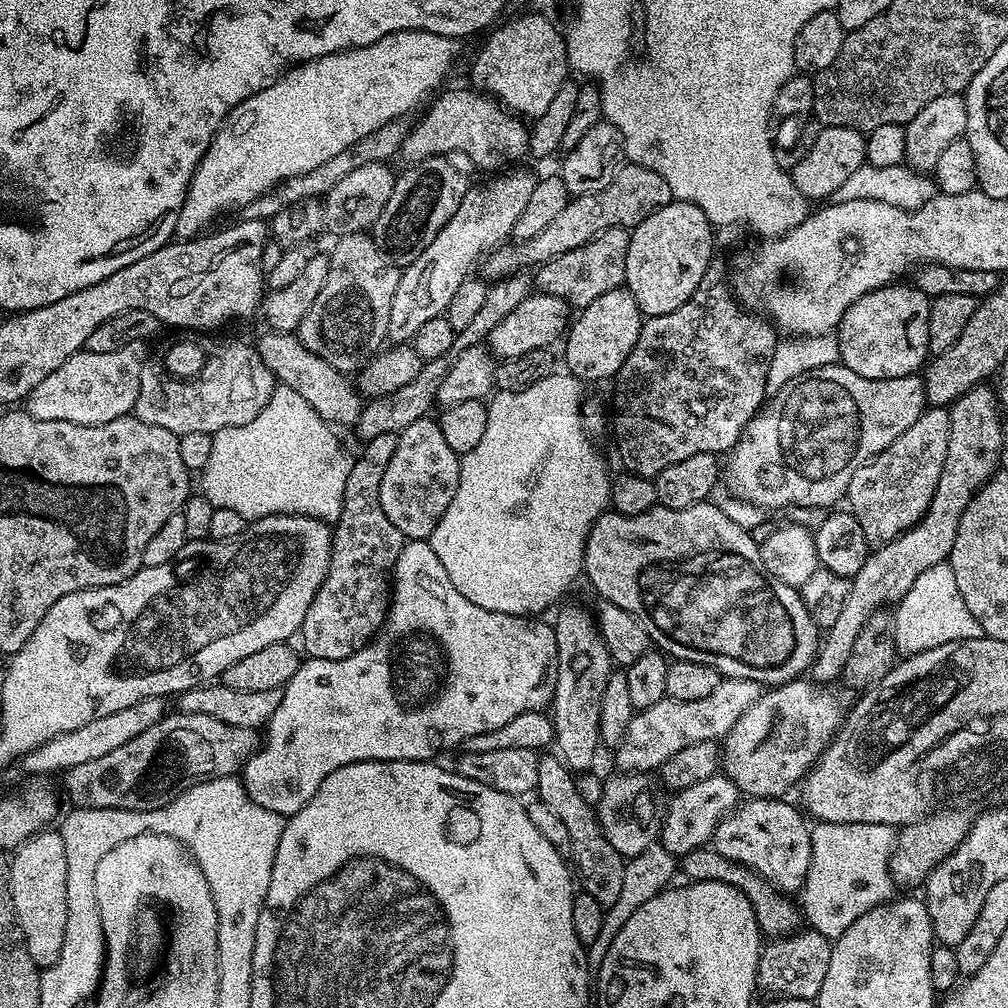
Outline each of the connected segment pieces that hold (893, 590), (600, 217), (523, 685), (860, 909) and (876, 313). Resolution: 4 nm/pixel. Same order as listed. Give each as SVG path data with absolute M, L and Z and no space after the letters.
M987 383L978 384L976 387L971 388L966 394L962 394L951 406L948 408L948 413L950 414L950 442L946 442L946 462L942 462L942 478L938 478L938 486L934 490L934 498L930 502L928 507L928 513L924 515L921 520L909 532L902 533L898 539L891 541L889 544L877 547L866 558L866 562L862 566L862 570L858 575L851 577L850 583L848 585L848 593L846 594L846 606L842 606L842 611L840 617L834 622L834 626L830 626L823 633L822 639L816 649L816 659L813 660L810 669L810 676L815 683L821 686L832 686L835 685L835 680L839 681L844 675L844 667L846 662L849 661L851 656L851 650L853 649L854 640L858 638L859 631L866 626L867 619L870 618L872 612L876 612L880 609L887 609L889 606L895 606L899 604L900 599L906 594L906 590L910 590L910 586L914 586L914 578L919 578L919 576L925 572L925 570L930 570L930 566L938 566L939 564L945 563L947 561L948 555L952 552L952 547L954 546L954 536L958 534L958 524L962 522L962 514L966 510L966 506L970 506L970 502L975 498L976 491L980 489L986 482L992 477L996 471L1001 467L1000 463L1000 451L1002 450L1002 442L1006 438L1006 432L1004 432L1004 424L1000 421L1000 411L1002 411L1002 405L998 399L998 392L995 387L988 388Z
M625 163L617 168L616 177L602 190L585 196L572 196L566 210L542 230L542 234L534 234L532 240L505 242L499 248L487 253L483 261L483 275L488 278L512 276L533 266L545 264L548 260L558 258L558 254L566 254L566 250L578 250L590 238L597 236L607 228L633 229L641 224L654 210L671 204L674 197L670 186L666 186L666 178L653 168L643 168L640 164Z
M409 540L398 554L398 562L394 569L394 587L390 592L388 617L380 631L373 636L371 642L362 650L350 654L350 658L341 660L305 659L300 668L283 687L282 702L278 702L278 710L262 732L262 743L252 753L242 769L242 783L254 803L285 818L294 815L310 798L314 798L316 785L321 784L334 770L359 760L423 760L436 758L444 747L452 748L463 745L464 741L474 738L474 734L486 734L506 726L510 718L518 718L523 712L544 710L551 705L555 690L556 667L558 666L558 648L555 645L555 630L551 623L543 624L543 619L527 616L511 616L498 614L490 610L482 610L482 606L474 606L450 582L450 574L446 574L446 566L438 562L438 554L434 554L431 543L425 540Z
M817 823L812 828L812 858L810 862L810 870L808 878L802 889L802 897L804 896L804 904L802 900L802 916L806 921L807 927L811 931L822 934L826 939L835 942L839 936L846 934L846 930L850 926L854 926L854 922L858 922L858 918L862 918L862 914L866 914L870 910L874 910L877 906L885 903L893 895L894 885L892 883L892 875L888 869L888 863L892 857L892 847L896 844L897 829L891 824L822 824Z
M908 282L888 284L858 298L842 318L838 329L840 363L854 370L854 374L862 374L862 378L889 380L910 376L919 373L929 359L930 297L921 288L904 283Z

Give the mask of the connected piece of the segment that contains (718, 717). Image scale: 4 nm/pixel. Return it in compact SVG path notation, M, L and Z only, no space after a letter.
M724 678L714 694L698 698L698 702L678 702L665 698L654 706L639 709L626 730L626 738L615 749L616 764L620 767L617 769L624 774L648 774L659 770L683 747L719 741L728 735L734 722L738 722L738 718L742 718L742 714L746 714L746 710L750 710L750 706L754 706L761 695L762 685L758 682Z

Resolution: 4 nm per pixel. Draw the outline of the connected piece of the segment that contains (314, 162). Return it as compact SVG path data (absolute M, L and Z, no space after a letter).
M392 32L370 46L347 48L344 52L326 54L317 60L297 64L266 90L246 98L225 116L216 137L210 142L208 153L193 170L192 181L178 214L175 235L180 240L201 235L219 212L227 208L240 208L258 199L279 180L304 176L307 172L315 173L322 165L328 164L334 154L347 152L354 142L366 138L366 134L386 126L392 120L407 117L407 112L414 111L433 95L432 88L441 87L439 84L447 78L460 52L456 44L459 43L451 36L429 32Z

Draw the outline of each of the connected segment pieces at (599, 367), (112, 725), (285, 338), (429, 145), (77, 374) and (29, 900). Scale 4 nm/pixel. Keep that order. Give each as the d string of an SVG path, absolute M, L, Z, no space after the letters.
M621 286L594 298L594 302L579 309L577 316L580 317L577 320L575 317L571 321L566 339L563 341L563 344L565 343L564 356L562 352L563 367L581 382L611 381L620 371L622 362L626 362L634 342L638 342L642 313L636 299L627 287Z
M151 696L134 702L134 706L114 710L114 714L106 714L106 718L94 718L94 722L86 722L86 726L78 726L78 730L70 730L70 734L58 734L54 738L50 738L50 742L42 742L42 746L30 750L23 756L22 765L24 764L25 770L32 775L29 777L44 778L47 772L63 774L74 766L82 766L82 762L94 762L94 758L102 758L106 754L110 754L110 750L115 750L117 746L130 742L130 738L138 738L138 734L142 734L142 730L150 730L150 726L157 724L166 715L164 704L165 701L161 697Z
M269 331L267 335L258 343L258 351L262 362L266 362L280 384L290 386L290 390L298 390L298 394L302 394L302 398L306 398L306 402L310 402L314 411L329 425L355 425L359 421L362 397L345 373L339 372L328 362L322 362L322 358L313 352L308 352L306 346L302 346L299 335L274 331Z
M468 88L441 91L441 96L437 95L427 105L428 113L416 125L411 125L408 137L400 147L399 159L408 156L404 161L405 165L417 164L431 156L447 156L449 152L461 152L470 154L473 169L480 171L481 168L484 174L492 174L523 161L520 159L529 155L529 125L521 117L501 107L493 97Z
M140 342L122 344L103 352L81 350L62 362L50 378L42 378L26 398L26 410L34 418L46 422L101 424L135 409L142 366L146 362L145 345Z
M45 830L42 832L37 832L35 836L30 837L26 842L22 842L11 853L8 869L10 870L12 905L16 911L16 921L20 923L20 929L24 935L26 950L30 954L30 958L34 958L37 968L43 970L49 968L50 966L54 966L54 962L58 962L58 954L62 954L62 938L65 937L66 925L66 846L62 846L62 838L60 837L59 831Z

